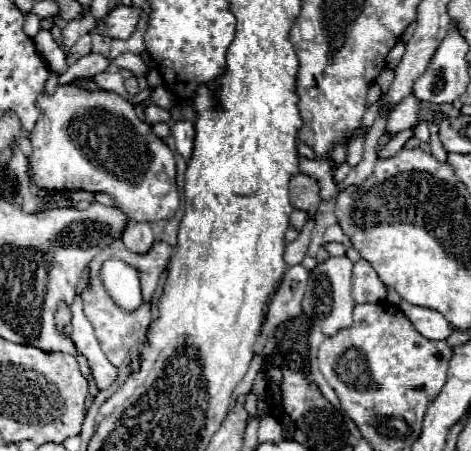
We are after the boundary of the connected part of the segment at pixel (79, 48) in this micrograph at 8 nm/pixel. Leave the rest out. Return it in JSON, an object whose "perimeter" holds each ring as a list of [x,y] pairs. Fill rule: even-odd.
{"perimeter":[[[84,34],[72,48],[70,48],[70,56],[74,56],[74,58],[82,58],[82,56],[86,56],[86,54],[90,54],[90,50],[92,50],[92,40],[90,40],[90,34]]]}

